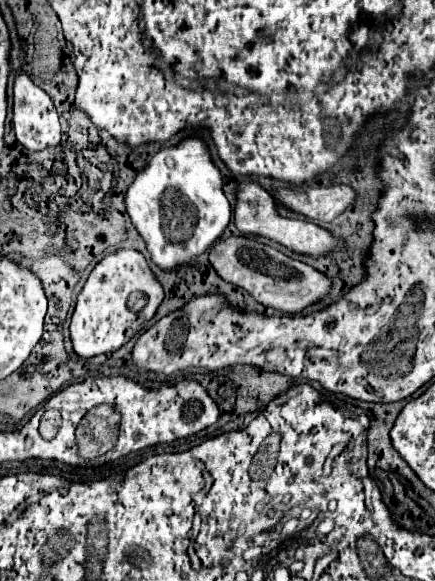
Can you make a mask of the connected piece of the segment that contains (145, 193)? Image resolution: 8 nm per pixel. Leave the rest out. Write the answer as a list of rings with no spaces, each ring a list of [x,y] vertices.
[[[186,136],[176,146],[168,146],[156,152],[148,160],[146,168],[138,172],[132,184],[128,186],[124,194],[124,204],[126,204],[126,212],[132,218],[132,224],[136,226],[138,234],[146,240],[152,260],[162,270],[188,264],[194,256],[206,252],[214,244],[214,240],[226,230],[230,216],[232,216],[230,204],[222,192],[220,170],[214,166],[210,150],[200,136]]]

